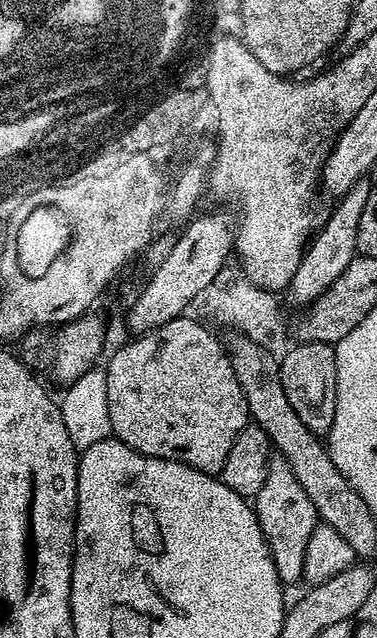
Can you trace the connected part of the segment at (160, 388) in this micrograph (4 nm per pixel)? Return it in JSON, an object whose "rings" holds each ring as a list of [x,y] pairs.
{"rings":[[[187,314],[178,316],[177,319],[165,322],[153,330],[136,335],[134,338],[131,338],[135,340],[121,345],[112,354],[111,361],[105,364],[107,389],[109,390],[109,422],[111,423],[114,439],[120,440],[125,446],[129,446],[146,456],[181,462],[193,470],[201,470],[205,474],[218,477],[223,471],[225,458],[229,454],[229,450],[233,450],[233,442],[237,442],[237,434],[241,434],[241,430],[247,428],[249,413],[247,411],[247,403],[245,402],[245,394],[241,390],[241,382],[237,382],[237,374],[233,374],[231,358],[225,344],[222,344],[205,325],[198,324],[197,321],[190,320],[189,317],[190,315]]]}

